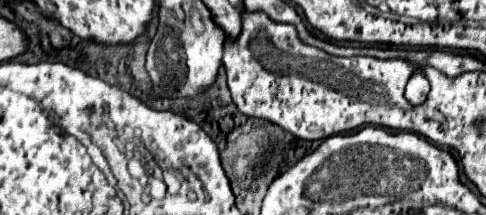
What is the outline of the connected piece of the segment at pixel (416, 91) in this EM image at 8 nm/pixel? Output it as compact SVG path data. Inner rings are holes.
M418 70L418 72L412 74L412 78L408 80L404 96L413 106L418 106L424 103L429 91L429 81L426 80L426 76L422 74L422 70Z

